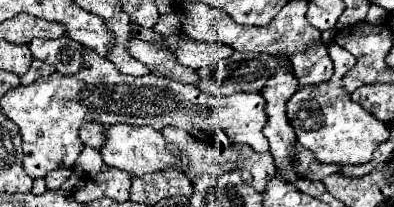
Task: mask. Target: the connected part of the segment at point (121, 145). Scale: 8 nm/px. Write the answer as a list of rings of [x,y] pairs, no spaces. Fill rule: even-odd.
[[[124,123],[106,125],[104,127],[104,145],[102,145],[100,153],[102,153],[106,165],[122,169],[122,171],[130,173],[132,177],[154,173],[154,171],[160,171],[162,167],[176,167],[176,169],[188,167],[188,159],[172,155],[164,143],[162,133],[152,127],[132,127],[132,125],[124,125]],[[178,161],[182,161],[182,167],[176,165]]]

